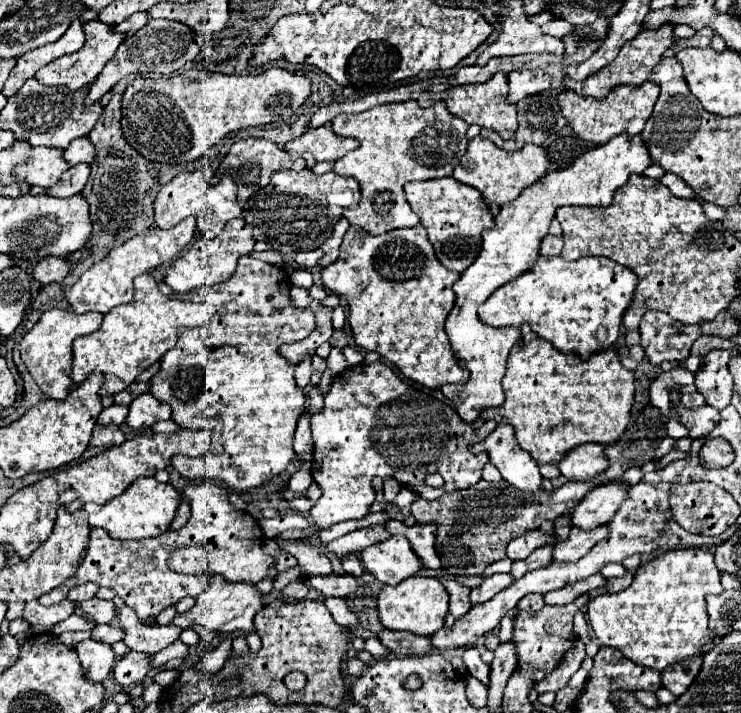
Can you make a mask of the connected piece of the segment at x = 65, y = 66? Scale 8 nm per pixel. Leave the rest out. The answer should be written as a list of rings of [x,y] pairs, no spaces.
[[[98,19],[85,22],[85,24],[83,24],[83,30],[85,30],[85,36],[87,36],[85,46],[83,46],[81,50],[73,52],[73,54],[65,54],[65,56],[61,56],[61,58],[57,58],[55,62],[49,62],[47,66],[43,66],[43,68],[35,74],[35,78],[37,78],[41,84],[47,84],[47,86],[67,86],[69,90],[79,90],[79,88],[91,84],[91,82],[97,78],[97,74],[103,70],[105,62],[113,58],[113,54],[117,52],[119,44],[125,40],[125,34],[115,32],[112,26]]]

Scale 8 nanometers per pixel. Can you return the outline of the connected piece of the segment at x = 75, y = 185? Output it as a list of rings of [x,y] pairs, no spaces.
[[[75,164],[73,168],[69,168],[63,174],[63,178],[59,180],[57,186],[47,190],[47,194],[57,196],[57,198],[69,198],[69,196],[81,194],[81,190],[85,188],[85,184],[89,180],[89,174],[91,174],[91,166],[89,164]]]

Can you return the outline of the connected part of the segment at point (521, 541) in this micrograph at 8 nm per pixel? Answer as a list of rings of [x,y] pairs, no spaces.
[[[535,530],[535,532],[523,534],[515,540],[511,540],[509,546],[507,546],[507,556],[511,560],[521,560],[521,558],[527,558],[535,548],[539,548],[543,544],[549,544],[549,542],[553,542],[551,534],[541,534],[539,530]]]

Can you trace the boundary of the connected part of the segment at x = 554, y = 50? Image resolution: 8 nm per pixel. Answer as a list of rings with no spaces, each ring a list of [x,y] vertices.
[[[501,18],[501,32],[493,44],[489,44],[483,54],[477,58],[477,64],[485,64],[491,56],[515,56],[515,54],[527,54],[527,52],[549,52],[561,58],[565,54],[565,46],[559,38],[551,38],[541,32],[541,28],[521,18]]]

